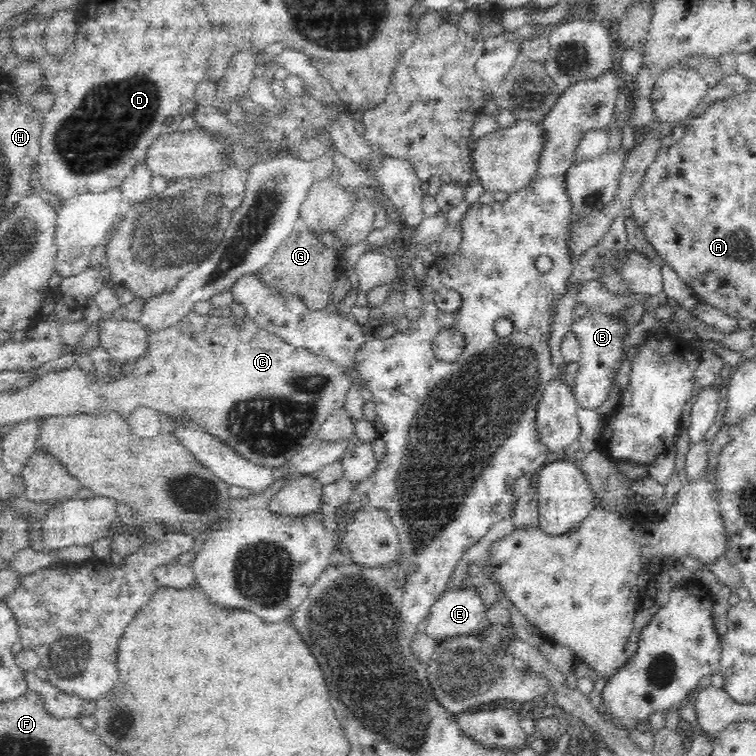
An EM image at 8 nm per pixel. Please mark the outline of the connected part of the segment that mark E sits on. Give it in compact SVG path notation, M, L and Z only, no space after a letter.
M472 588L463 589L458 594L440 596L427 618L426 633L436 642L473 634L485 624L486 608Z

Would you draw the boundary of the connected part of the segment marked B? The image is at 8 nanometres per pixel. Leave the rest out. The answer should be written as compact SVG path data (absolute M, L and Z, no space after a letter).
M588 310L581 317L573 316L571 331L581 346L579 371L573 387L577 404L584 409L597 410L608 398L614 376L619 370L623 356L623 341L629 328L611 315Z

